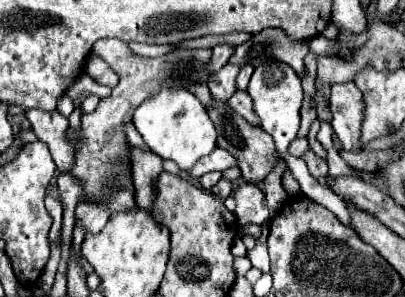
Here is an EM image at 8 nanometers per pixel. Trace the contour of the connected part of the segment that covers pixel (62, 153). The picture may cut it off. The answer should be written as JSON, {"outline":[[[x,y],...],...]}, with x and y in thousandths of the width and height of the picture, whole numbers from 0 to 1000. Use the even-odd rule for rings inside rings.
{"outline":[[[69,367],[64,394],[89,434],[89,461],[119,481],[128,535],[148,582],[163,582],[178,562],[178,481],[168,481],[168,401],[153,394],[143,374],[114,380],[104,367]]]}

